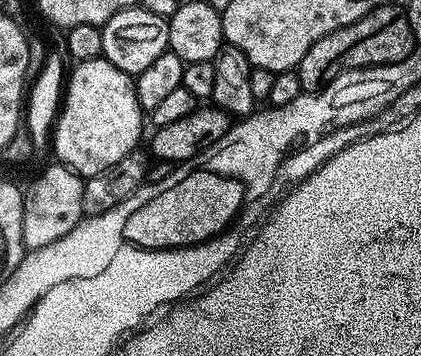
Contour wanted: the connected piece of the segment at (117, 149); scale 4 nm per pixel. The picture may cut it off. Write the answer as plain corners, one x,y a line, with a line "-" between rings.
103,57
94,61
77,63
67,76
62,106
54,124
54,145
56,141
56,155
60,158
57,160
63,166
71,167
81,177
100,175
114,165
118,165
122,157
131,155
137,150
136,142
140,139
140,130
143,129
144,123
146,127
146,119
140,110
140,102
136,96
133,76
118,69
111,61

